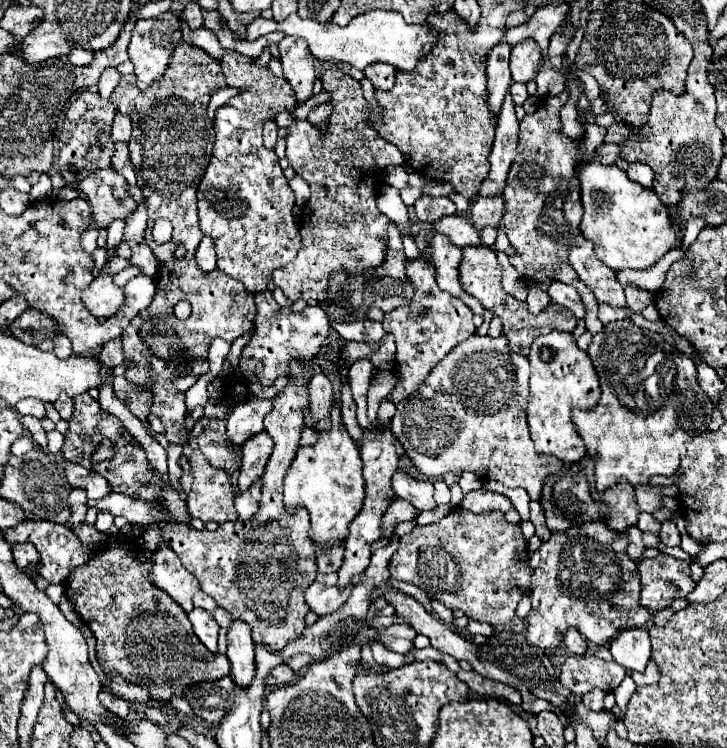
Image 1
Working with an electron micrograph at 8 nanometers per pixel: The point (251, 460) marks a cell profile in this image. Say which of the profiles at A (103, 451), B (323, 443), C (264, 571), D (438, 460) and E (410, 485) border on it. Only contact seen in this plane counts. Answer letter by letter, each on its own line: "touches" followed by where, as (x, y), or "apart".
A: apart
B: apart
C: touches (271, 451)
D: apart
E: apart

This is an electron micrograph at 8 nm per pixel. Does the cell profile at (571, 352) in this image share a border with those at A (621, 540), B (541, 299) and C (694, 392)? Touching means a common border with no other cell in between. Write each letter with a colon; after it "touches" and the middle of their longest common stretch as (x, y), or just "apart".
A: apart
B: apart
C: touches (588, 408)

